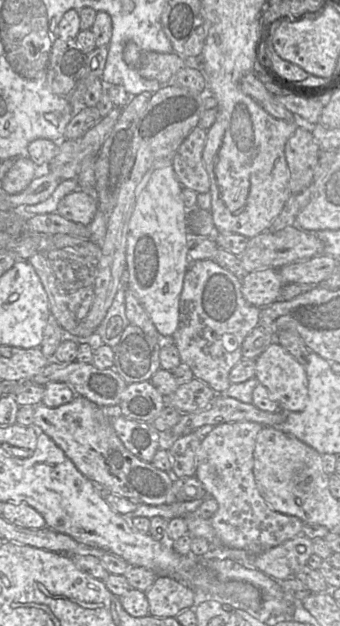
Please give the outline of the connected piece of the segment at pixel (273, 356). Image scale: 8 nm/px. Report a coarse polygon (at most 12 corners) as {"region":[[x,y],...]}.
{"region":[[276,341],[255,377],[280,410],[301,412],[305,367]]}

